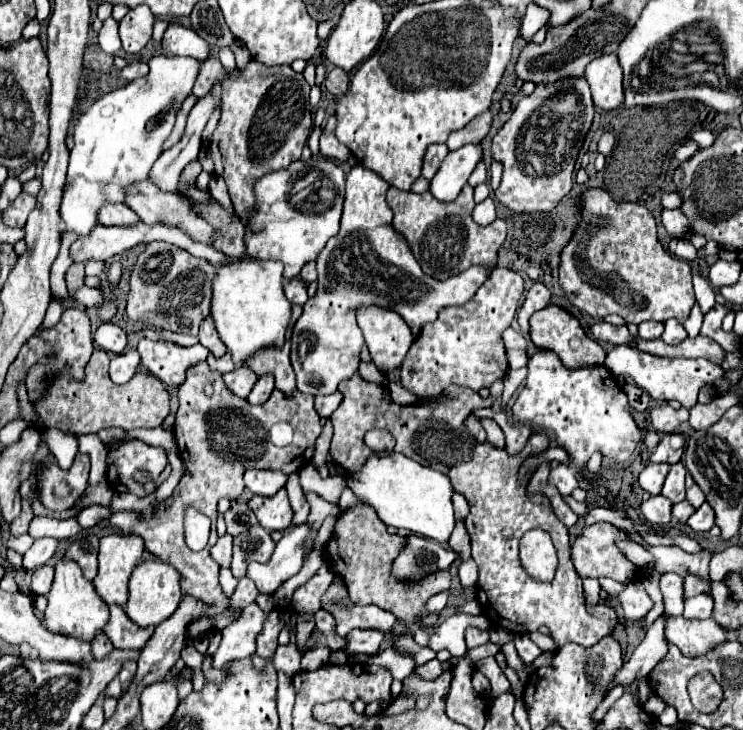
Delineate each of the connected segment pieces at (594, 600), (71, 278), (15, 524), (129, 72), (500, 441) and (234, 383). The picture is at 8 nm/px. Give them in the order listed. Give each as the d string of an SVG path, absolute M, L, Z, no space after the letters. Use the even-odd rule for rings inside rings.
M586 579L584 581L584 591L586 591L586 607L594 607L600 603L600 583L596 579Z
M72 263L72 267L66 271L66 285L68 285L68 291L70 291L70 299L72 301L76 301L74 299L74 293L80 289L80 287L84 287L84 265L80 265L80 263Z
M24 499L24 501L22 501L22 513L20 513L20 517L16 517L16 519L12 521L12 525L10 525L10 535L12 535L12 537L20 537L20 535L28 533L28 525L30 525L32 517L34 517L32 507L30 507L30 503Z
M134 61L134 63L126 65L124 69L120 69L120 75L122 75L124 79L128 79L128 81L134 81L134 79L146 75L146 73L148 73L148 65L142 63L142 61Z
M480 419L480 423L482 423L482 427L484 427L486 435L488 435L488 441L502 449L504 447L504 431L502 431L502 427L494 419Z
M244 365L236 367L236 369L230 371L230 373L224 373L222 377L224 377L226 387L228 387L234 395L238 395L238 397L242 397L242 399L248 397L248 393L250 393L252 387L254 387L254 383L258 381L258 375L256 375L252 369L244 367Z

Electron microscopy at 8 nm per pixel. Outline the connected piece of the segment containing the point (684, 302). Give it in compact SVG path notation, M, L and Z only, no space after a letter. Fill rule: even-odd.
M586 189L578 197L580 201L580 223L568 241L568 245L560 253L560 287L568 301L580 311L604 319L610 313L616 313L626 319L626 323L644 323L644 321L666 321L678 319L684 323L694 305L694 289L692 289L692 269L686 261L668 255L658 241L656 221L652 213L630 201L614 201L604 189Z

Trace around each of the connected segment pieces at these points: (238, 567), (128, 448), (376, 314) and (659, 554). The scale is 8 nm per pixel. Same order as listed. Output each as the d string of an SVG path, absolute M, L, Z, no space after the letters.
M260 525L250 527L246 533L234 537L234 557L230 565L232 575L236 579L244 579L246 565L250 565L252 561L258 561L258 563L270 561L272 551L274 551L274 541L270 533Z
M128 441L108 455L108 483L116 491L150 495L168 463L166 451L142 441Z
M358 307L358 325L376 367L384 373L400 369L414 343L406 321L388 309Z
M628 533L632 541L644 545L656 559L656 571L660 573L668 573L674 571L678 573L682 579L686 579L688 575L696 575L702 581L710 583L710 575L708 575L708 563L710 563L710 555L712 551L700 551L700 553L686 553L680 547L654 547L648 545L639 535Z

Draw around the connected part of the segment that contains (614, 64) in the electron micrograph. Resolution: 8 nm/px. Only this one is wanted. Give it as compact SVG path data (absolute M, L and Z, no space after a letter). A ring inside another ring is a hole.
M602 55L598 59L594 59L588 67L586 67L586 81L592 89L592 99L594 105L598 109L604 111L612 111L616 109L622 101L624 101L624 89L622 89L622 67L618 65L618 55Z

